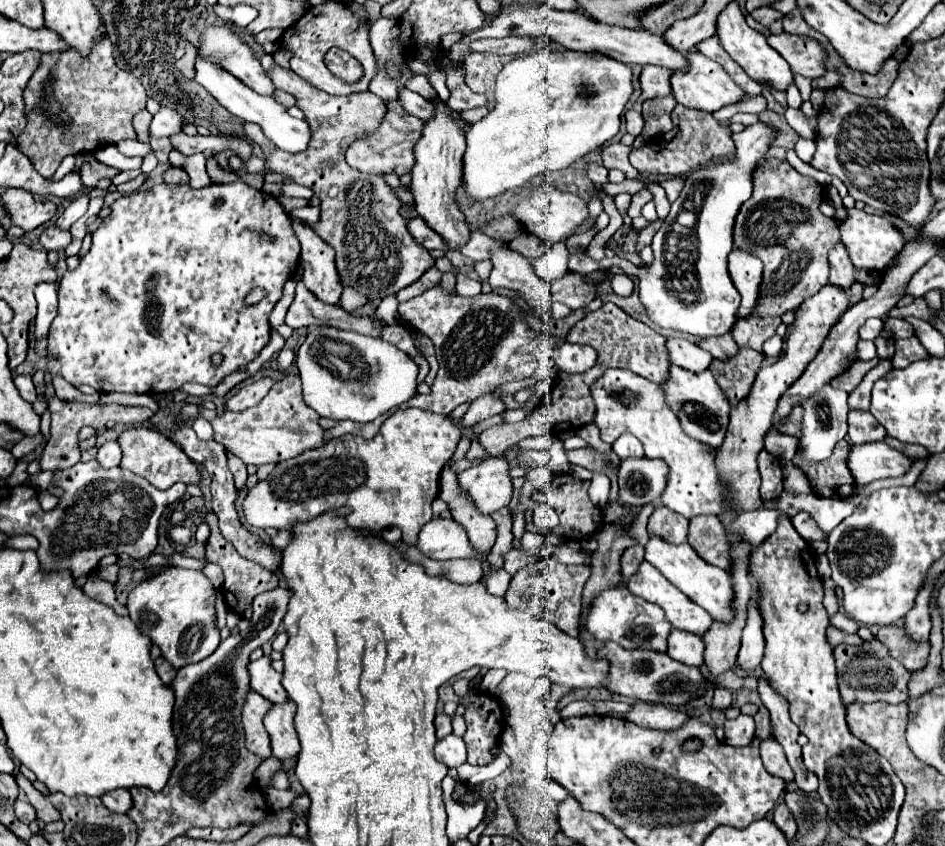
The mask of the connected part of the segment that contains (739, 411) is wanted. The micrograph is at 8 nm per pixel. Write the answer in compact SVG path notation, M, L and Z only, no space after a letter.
M832 283L824 285L816 295L806 299L796 309L796 319L788 327L782 353L762 363L750 395L730 411L730 425L726 431L726 439L722 447L716 451L716 467L724 497L724 511L720 513L720 521L724 523L726 533L728 533L728 523L732 523L732 519L736 519L740 511L754 511L756 507L762 505L758 491L760 475L756 467L756 457L764 447L764 435L772 427L772 413L776 411L776 403L782 397L782 393L804 373L806 365L816 357L830 327L840 319L840 315L848 309L848 305L850 297L846 295L846 291L840 287L832 287Z

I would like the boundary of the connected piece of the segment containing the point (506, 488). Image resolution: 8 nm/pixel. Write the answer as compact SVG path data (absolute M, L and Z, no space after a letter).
M502 457L484 459L480 465L462 471L458 475L458 485L460 491L468 495L474 507L486 517L506 507L512 499L508 463Z

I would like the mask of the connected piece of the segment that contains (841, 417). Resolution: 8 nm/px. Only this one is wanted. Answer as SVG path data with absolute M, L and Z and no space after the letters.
M830 385L822 387L814 397L810 397L802 407L804 407L804 421L802 421L802 437L800 445L804 449L804 457L808 461L824 461L828 455L832 455L832 449L836 441L846 437L848 431L848 405L846 405L848 393L840 389L832 389Z

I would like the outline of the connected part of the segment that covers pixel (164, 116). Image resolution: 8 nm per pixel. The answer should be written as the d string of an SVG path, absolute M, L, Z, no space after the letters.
M160 107L150 123L150 133L156 137L170 137L176 135L176 131L182 131L182 125L184 121L178 111L172 111L172 107Z

